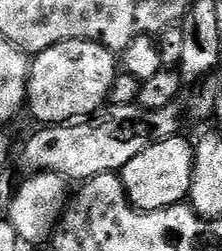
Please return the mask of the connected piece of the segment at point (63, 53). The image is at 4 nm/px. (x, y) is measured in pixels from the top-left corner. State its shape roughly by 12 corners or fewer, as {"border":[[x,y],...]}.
{"border":[[91,40],[33,57],[28,112],[42,126],[89,118],[120,60]]}

